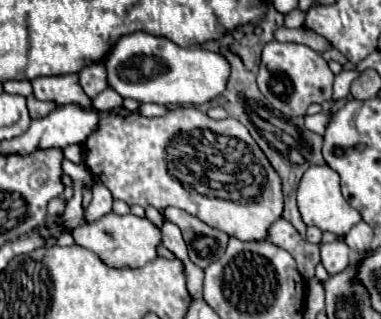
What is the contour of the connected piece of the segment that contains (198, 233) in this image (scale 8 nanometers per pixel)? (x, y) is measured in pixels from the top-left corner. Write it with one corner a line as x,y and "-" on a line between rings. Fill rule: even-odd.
171,206
165,208
163,218
171,220
173,224
179,226
179,230
183,232
183,240
189,248
189,258
201,268
207,268
207,264
211,262
211,256
217,248
227,246
229,236
225,232
219,232
219,230
207,226
199,218
187,214
179,208
171,208

